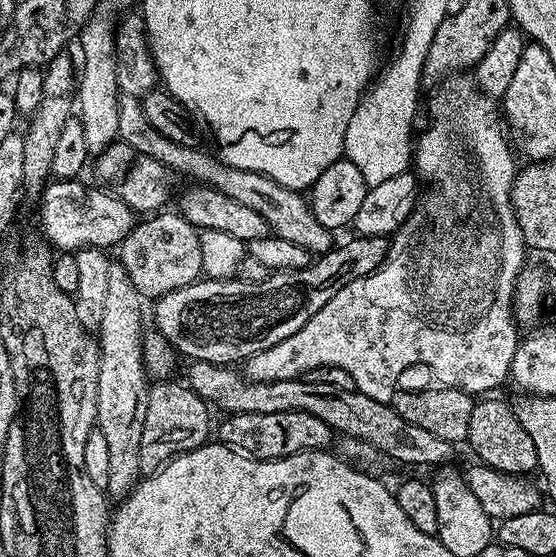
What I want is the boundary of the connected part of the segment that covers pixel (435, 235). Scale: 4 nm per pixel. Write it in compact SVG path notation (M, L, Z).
M449 74L433 88L436 89L433 90L432 97L429 100L427 97L426 100L426 108L428 104L428 125L425 126L424 133L421 136L419 133L414 140L415 171L418 173L419 179L423 183L425 180L432 189L425 196L423 193L419 197L418 203L406 218L406 222L397 232L392 233L390 237L391 255L375 272L371 272L366 278L358 278L354 282L342 286L342 290L338 290L338 294L334 294L334 298L326 301L322 310L318 310L318 314L314 314L314 318L310 318L310 322L306 322L306 326L302 326L302 330L298 330L298 334L290 334L290 338L282 338L282 342L278 342L278 346L258 350L258 354L254 354L249 360L243 361L242 371L249 380L256 382L298 380L315 368L338 366L342 370L346 370L346 374L350 374L350 378L354 378L356 391L366 394L366 398L374 398L378 402L386 404L398 391L396 383L399 382L400 375L407 368L414 367L415 364L421 364L424 368L432 368L433 374L436 375L435 383L437 385L457 388L469 394L491 393L488 392L491 388L496 388L503 380L509 379L518 343L518 335L516 336L518 325L514 315L516 279L520 269L525 267L526 264L526 260L524 260L526 245L516 221L516 215L512 210L512 183L518 171L518 163L516 164L511 150L508 149L509 137L506 135L506 128L502 123L502 112L497 101L477 88L475 79L471 75Z

